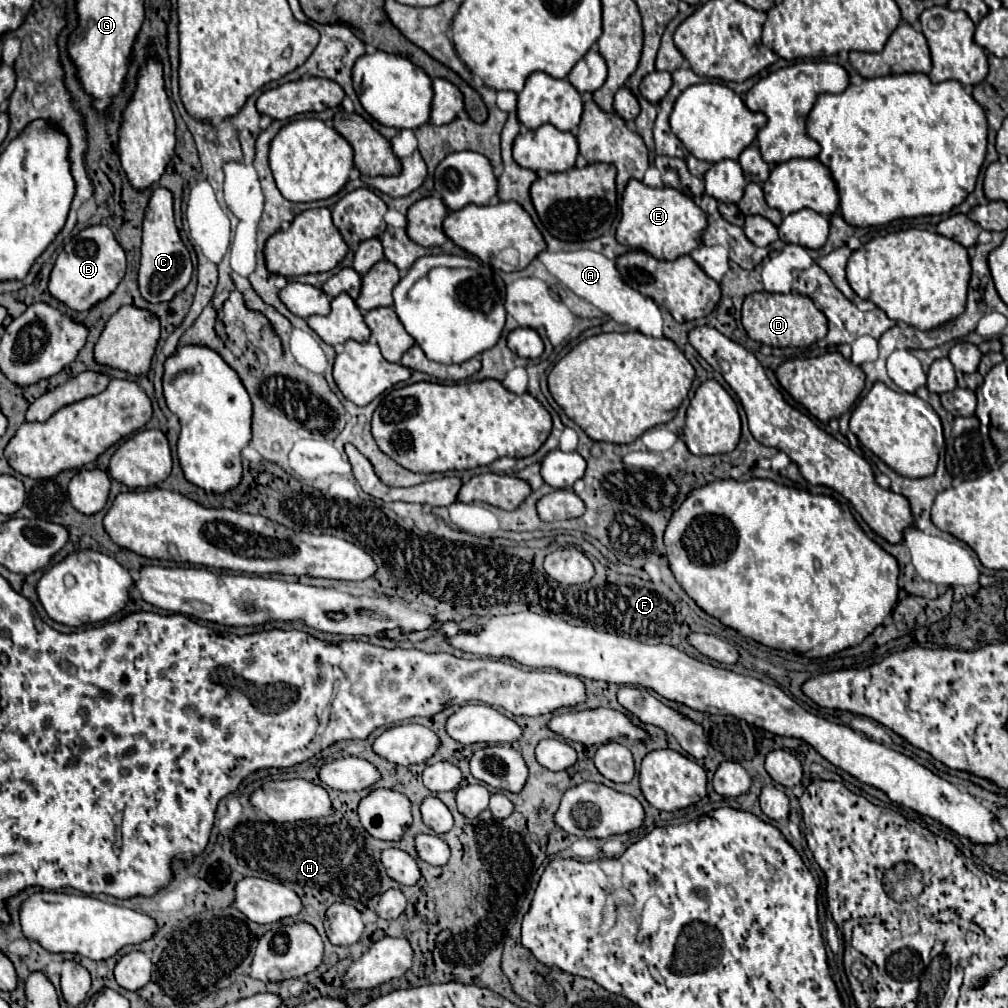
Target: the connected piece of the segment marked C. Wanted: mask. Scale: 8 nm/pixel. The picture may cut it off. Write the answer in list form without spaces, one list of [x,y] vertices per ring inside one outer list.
[[[157,186],[149,198],[145,220],[143,220],[143,246],[141,246],[141,268],[139,268],[139,290],[147,302],[167,302],[175,292],[183,290],[191,280],[191,258],[187,246],[181,242],[179,230],[173,216],[173,194],[171,190]]]

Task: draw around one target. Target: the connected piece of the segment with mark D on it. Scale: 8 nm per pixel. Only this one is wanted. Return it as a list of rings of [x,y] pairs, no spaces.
[[[753,292],[743,302],[743,326],[759,344],[767,346],[797,346],[805,348],[827,334],[827,318],[825,314],[809,300],[809,296],[801,296],[797,292],[789,294],[771,294],[771,292]]]

